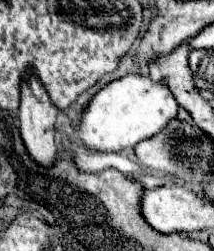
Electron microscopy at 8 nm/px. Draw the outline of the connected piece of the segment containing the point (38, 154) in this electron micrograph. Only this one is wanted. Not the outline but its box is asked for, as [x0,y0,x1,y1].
[16,73,58,167]

